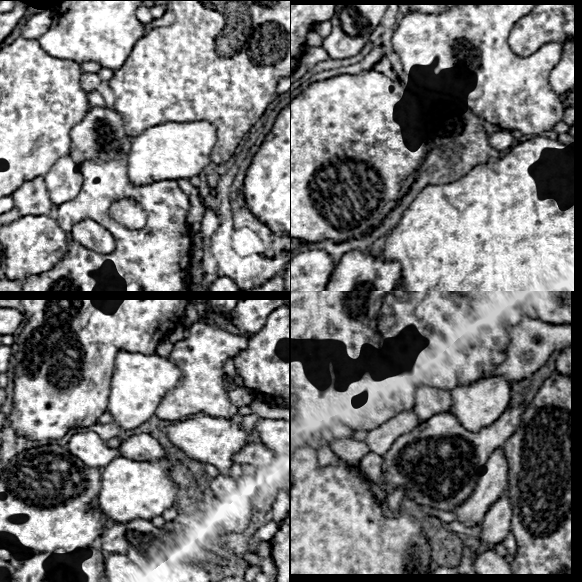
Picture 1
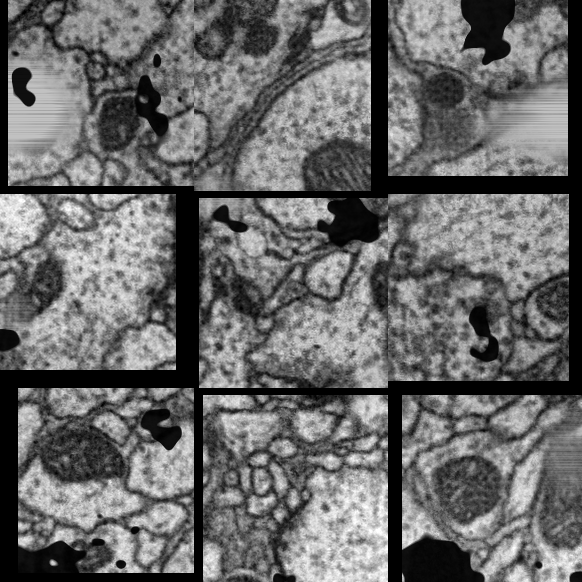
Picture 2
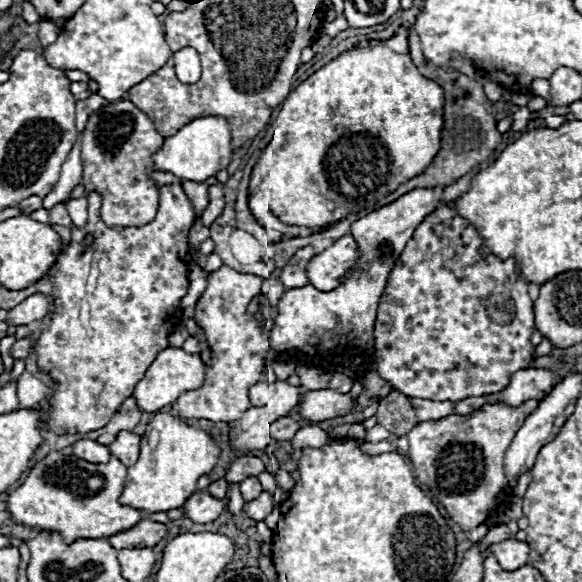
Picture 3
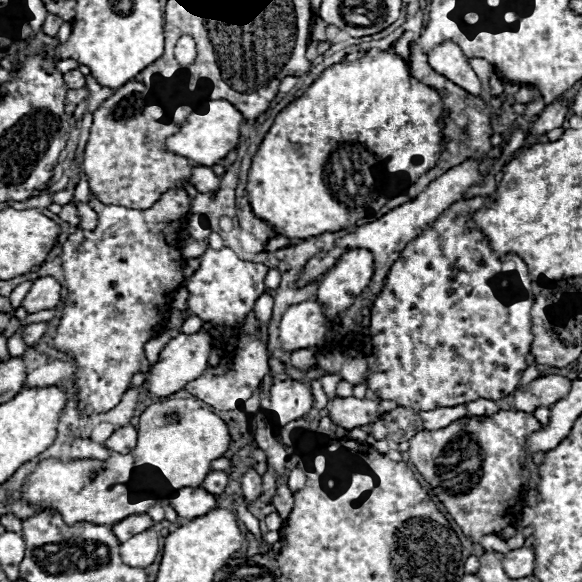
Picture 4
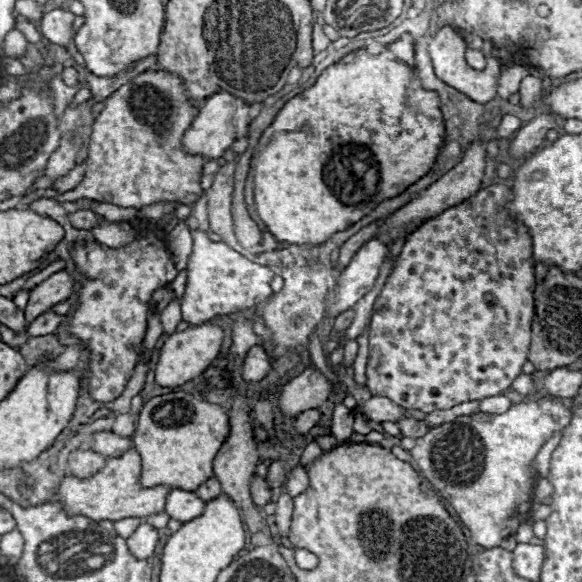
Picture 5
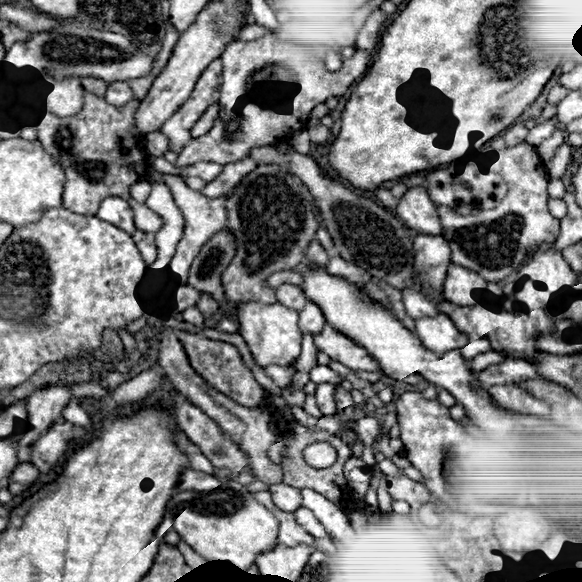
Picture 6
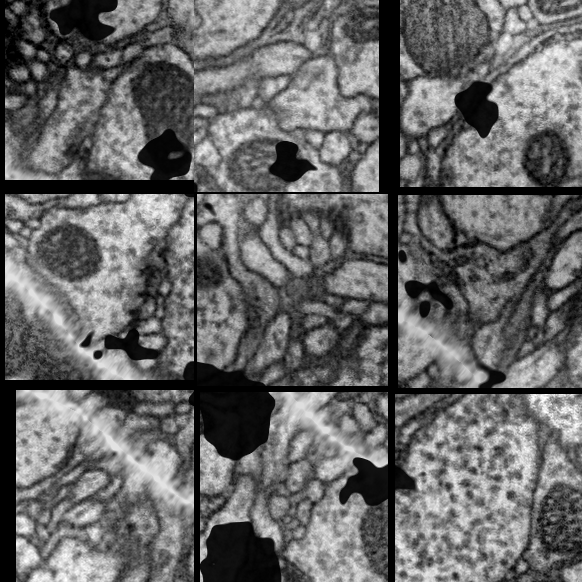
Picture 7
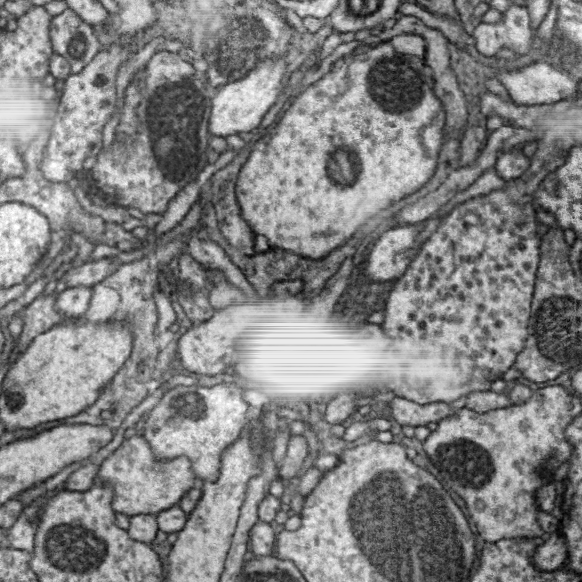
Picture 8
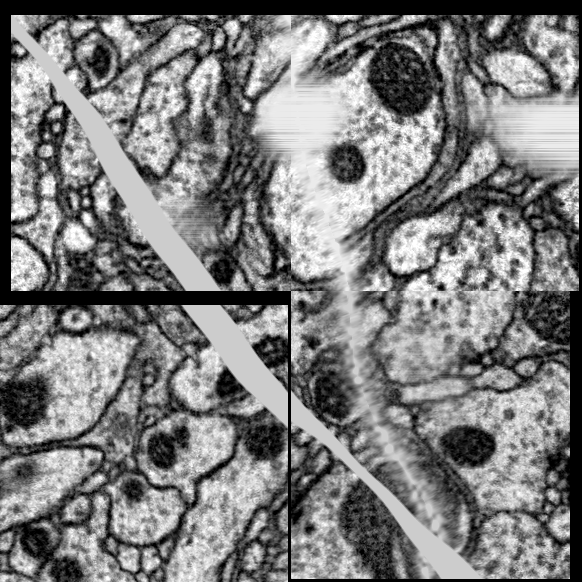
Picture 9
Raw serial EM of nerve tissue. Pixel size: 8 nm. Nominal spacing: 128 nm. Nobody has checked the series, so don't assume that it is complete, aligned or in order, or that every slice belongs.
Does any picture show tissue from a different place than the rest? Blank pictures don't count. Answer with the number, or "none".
6

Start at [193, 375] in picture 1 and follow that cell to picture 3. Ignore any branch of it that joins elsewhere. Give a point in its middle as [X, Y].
[238, 348]

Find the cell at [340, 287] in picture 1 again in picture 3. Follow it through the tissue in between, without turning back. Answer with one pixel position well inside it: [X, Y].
[320, 325]

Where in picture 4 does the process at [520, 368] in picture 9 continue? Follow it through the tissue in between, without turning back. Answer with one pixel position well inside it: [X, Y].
[480, 407]

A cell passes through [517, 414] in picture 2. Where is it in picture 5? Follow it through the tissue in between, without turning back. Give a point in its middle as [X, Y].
[560, 383]

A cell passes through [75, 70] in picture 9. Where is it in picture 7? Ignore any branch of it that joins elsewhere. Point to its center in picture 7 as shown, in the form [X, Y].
[65, 52]

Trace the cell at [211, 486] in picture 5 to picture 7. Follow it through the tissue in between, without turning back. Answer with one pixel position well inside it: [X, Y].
[207, 506]

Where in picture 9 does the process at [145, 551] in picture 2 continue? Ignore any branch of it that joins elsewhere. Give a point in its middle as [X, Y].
[129, 558]

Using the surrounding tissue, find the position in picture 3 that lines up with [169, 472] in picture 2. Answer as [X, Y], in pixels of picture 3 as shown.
[151, 491]

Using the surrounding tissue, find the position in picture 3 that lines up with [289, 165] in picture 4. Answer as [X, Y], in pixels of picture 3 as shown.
[290, 155]

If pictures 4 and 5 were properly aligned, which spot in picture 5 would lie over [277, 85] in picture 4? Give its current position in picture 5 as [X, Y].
[277, 85]

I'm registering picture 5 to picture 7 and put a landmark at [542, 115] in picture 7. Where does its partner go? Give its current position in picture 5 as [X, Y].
[343, 127]

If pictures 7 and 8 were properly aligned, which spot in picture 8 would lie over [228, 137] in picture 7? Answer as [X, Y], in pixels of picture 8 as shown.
[37, 523]

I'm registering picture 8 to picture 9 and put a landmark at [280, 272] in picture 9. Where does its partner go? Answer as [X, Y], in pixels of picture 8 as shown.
[257, 257]

